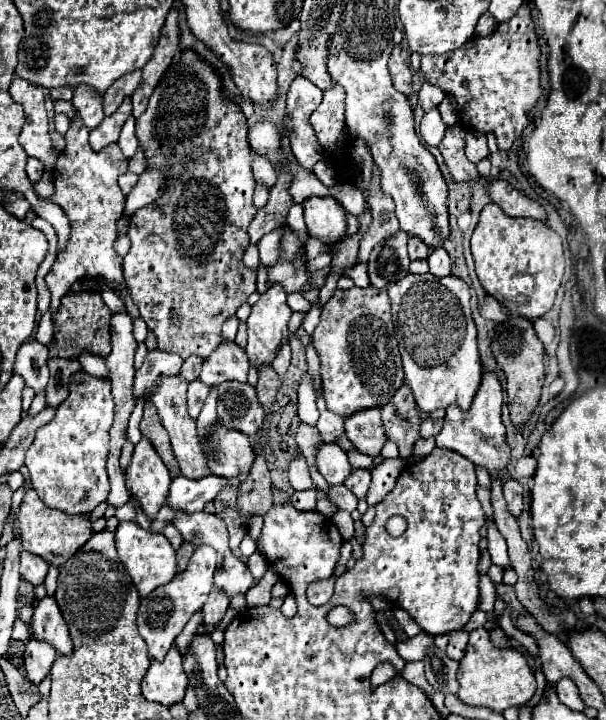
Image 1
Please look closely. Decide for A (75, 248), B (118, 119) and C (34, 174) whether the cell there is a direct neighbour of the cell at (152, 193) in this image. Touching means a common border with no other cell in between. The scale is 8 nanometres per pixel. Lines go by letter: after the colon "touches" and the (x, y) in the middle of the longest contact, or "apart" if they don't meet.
A: touches (124, 204)
B: apart
C: apart

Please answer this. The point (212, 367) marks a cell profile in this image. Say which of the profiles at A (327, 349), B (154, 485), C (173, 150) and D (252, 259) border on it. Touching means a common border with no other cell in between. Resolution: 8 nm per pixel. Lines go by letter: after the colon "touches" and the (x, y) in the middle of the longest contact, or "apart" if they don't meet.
A: apart
B: apart
C: touches (214, 349)
D: apart

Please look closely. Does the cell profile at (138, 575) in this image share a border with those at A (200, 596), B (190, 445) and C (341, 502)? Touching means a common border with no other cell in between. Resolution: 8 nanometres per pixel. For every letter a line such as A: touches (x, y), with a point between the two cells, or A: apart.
A: touches (160, 585)
B: apart
C: apart

